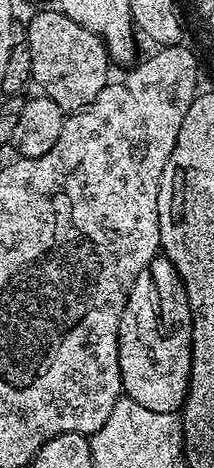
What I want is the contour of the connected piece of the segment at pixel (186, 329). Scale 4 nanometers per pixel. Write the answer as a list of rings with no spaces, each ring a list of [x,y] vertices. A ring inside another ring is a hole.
[[[158,255],[151,259],[151,263],[141,272],[139,279],[135,279],[135,287],[127,299],[127,307],[119,323],[119,371],[121,372],[121,387],[124,396],[130,397],[139,407],[148,407],[150,411],[163,411],[164,413],[177,413],[185,404],[185,396],[189,390],[189,376],[191,375],[191,351],[193,350],[193,320],[187,303],[185,285],[179,279],[175,267],[169,262],[168,257]]]

